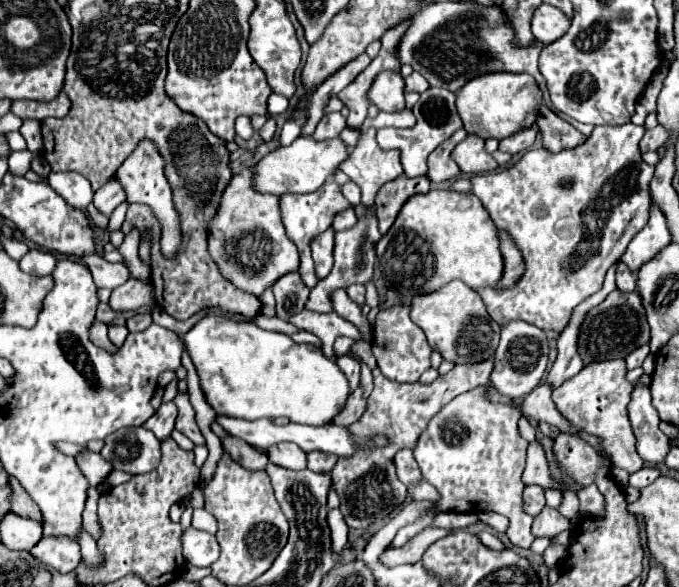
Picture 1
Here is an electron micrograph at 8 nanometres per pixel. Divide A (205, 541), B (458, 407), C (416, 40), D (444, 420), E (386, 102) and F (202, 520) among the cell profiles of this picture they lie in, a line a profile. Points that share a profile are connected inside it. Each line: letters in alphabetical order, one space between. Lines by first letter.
A
B D
C
E
F

